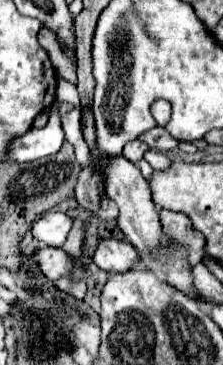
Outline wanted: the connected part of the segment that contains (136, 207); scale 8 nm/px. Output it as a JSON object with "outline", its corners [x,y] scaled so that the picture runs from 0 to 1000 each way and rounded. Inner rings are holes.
{"outline":[[[552,425],[453,430],[453,441],[435,441],[435,447],[444,447],[453,474],[471,479],[480,534],[534,567],[534,605],[525,605],[525,616],[561,638],[570,660],[623,688],[632,715],[677,742],[704,742],[740,764],[740,775],[758,775],[794,797],[848,808],[883,830],[928,830],[865,792],[865,742],[857,742],[857,726],[839,721],[839,688],[776,649],[740,649],[731,622],[722,622],[722,600],[713,600],[713,578],[695,573],[695,556],[686,556],[686,540],[677,540],[668,501],[641,490],[623,458],[605,447],[587,447],[587,441],[570,441]]]}

